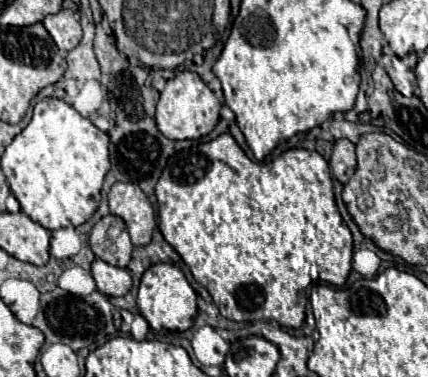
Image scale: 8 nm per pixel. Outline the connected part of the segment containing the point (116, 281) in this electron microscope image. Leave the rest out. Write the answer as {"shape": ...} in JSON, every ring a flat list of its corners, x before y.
{"shape":[[96,258,92,262,90,272,92,272,92,278,94,278,98,290,106,296,124,296,132,286,132,278,130,278,128,270,110,266,110,264,102,262,100,258]]}

